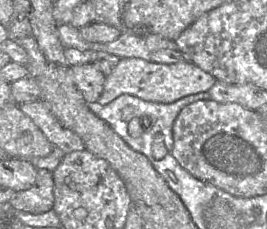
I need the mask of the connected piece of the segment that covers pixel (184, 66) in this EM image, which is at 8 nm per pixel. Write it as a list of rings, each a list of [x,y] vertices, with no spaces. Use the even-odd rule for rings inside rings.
[[[120,58],[112,72],[105,77],[103,92],[97,103],[105,106],[122,94],[129,94],[145,101],[168,104],[191,94],[207,92],[215,82],[212,75],[189,61],[160,64],[141,58]]]

